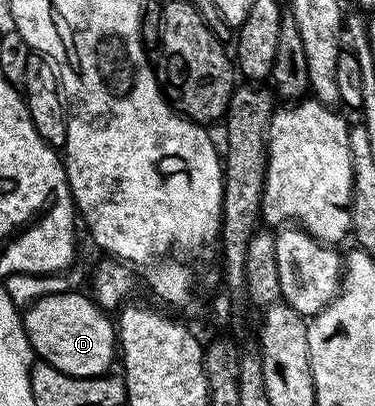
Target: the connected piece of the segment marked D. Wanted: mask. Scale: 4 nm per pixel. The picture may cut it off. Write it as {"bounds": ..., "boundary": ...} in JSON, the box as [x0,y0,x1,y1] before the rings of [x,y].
{"bounds":[23,289,118,377],"boundary":[[[73,289],[54,293],[50,297],[42,297],[34,301],[23,312],[24,332],[30,341],[32,350],[37,360],[54,365],[67,375],[74,377],[98,377],[99,375],[109,374],[113,370],[112,362],[118,359],[118,331],[108,320],[109,312],[96,302],[95,298],[87,294],[79,295],[79,290]]]}

